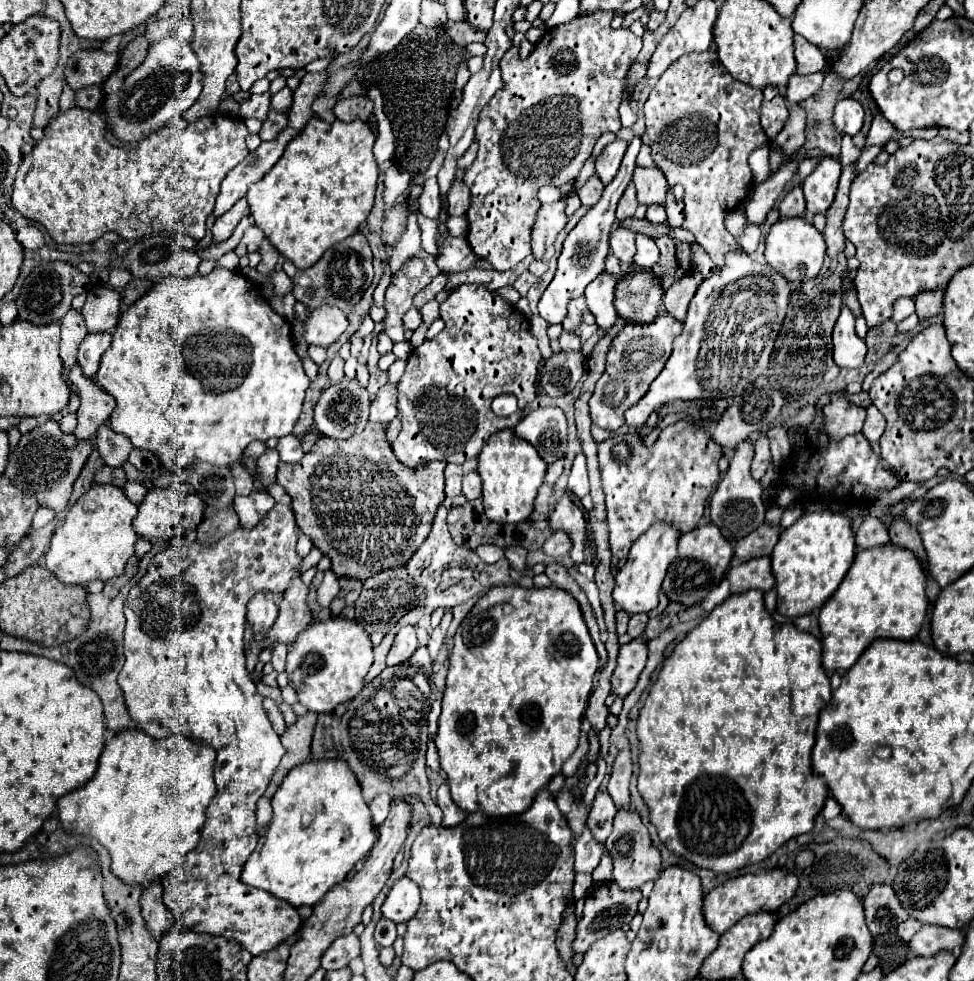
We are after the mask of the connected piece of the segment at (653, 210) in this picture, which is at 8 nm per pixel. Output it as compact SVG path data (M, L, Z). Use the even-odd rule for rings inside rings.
M653 204L647 208L647 220L649 222L655 222L655 224L663 224L667 222L667 216L665 216L665 208L661 204Z

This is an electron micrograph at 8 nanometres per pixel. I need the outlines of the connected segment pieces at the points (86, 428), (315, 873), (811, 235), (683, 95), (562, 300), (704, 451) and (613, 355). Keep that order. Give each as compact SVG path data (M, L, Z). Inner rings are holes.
M79 364L71 370L71 380L79 386L79 398L81 406L77 410L77 428L75 438L77 440L91 440L95 438L97 428L107 422L111 412L115 410L115 400L91 378L85 378L81 374Z
M307 760L295 766L273 796L273 818L265 826L263 842L251 852L243 866L241 880L247 886L265 890L291 906L315 906L323 896L353 870L355 862L365 858L377 840L369 806L361 796L359 782L343 760Z
M805 218L777 220L765 238L765 258L773 270L783 274L791 282L813 280L819 274L825 258L823 234L817 232L815 226L809 224Z
M707 50L701 54L687 54L675 62L655 84L647 102L645 102L645 122L649 146L653 150L653 160L665 174L669 186L685 186L685 222L683 228L691 230L697 238L697 244L705 248L717 268L725 264L729 250L735 250L737 242L727 232L723 220L725 214L737 208L751 192L753 174L747 164L751 150L767 144L767 136L759 124L761 110L761 90L743 84L729 76L725 66L719 62L717 52Z
M633 138L627 152L625 152L625 156L623 156L623 164L621 164L615 180L605 186L605 192L603 192L601 200L593 208L589 208L589 212L567 234L567 238L563 242L561 256L559 256L557 272L555 272L551 284L547 286L543 298L539 300L539 314L549 324L563 322L563 318L567 314L567 304L573 298L583 296L585 286L605 270L605 258L609 254L609 232L611 232L611 226L615 224L615 208L617 208L617 202L623 196L627 184L631 182L631 176L633 176L633 170L635 170L635 158L639 154L639 146L641 146L641 138Z
M675 422L671 426L667 426L659 438L655 440L653 446L645 448L639 442L637 434L615 434L613 438L605 440L599 444L599 470L601 470L601 484L603 484L603 492L605 492L605 504L607 504L607 522L609 522L609 530L611 530L611 552L617 558L627 558L629 548L633 546L633 542L655 522L663 520L669 524L675 524L679 528L681 534L693 530L699 522L699 518L703 516L703 508L707 498L713 492L715 482L719 480L719 468L717 462L723 456L721 446L715 444L711 440L711 436L701 430L701 428L693 428L689 422ZM615 444L627 444L631 448L631 456L627 462L617 462L611 454Z
M659 316L649 324L631 322L615 336L607 354L607 370L597 380L595 392L589 400L589 412L595 426L603 430L617 430L625 424L625 410L631 408L639 398L643 398L649 390L649 384L659 376L667 358L671 356L673 340L679 336L681 330L683 324L673 316Z

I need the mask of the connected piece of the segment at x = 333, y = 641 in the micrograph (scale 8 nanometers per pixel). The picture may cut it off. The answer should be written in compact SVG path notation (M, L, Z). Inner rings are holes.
M333 616L327 622L311 624L297 636L289 648L287 676L303 706L317 714L329 714L361 692L371 664L373 644L367 632L355 620Z

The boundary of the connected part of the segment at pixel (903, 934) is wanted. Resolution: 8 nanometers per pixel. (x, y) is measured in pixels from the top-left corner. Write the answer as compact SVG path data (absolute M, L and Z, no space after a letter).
M909 918L909 920L905 920L903 924L899 924L897 926L897 936L903 940L903 942L909 942L915 934L917 934L917 930L921 928L921 922L919 920L913 920L913 918Z

